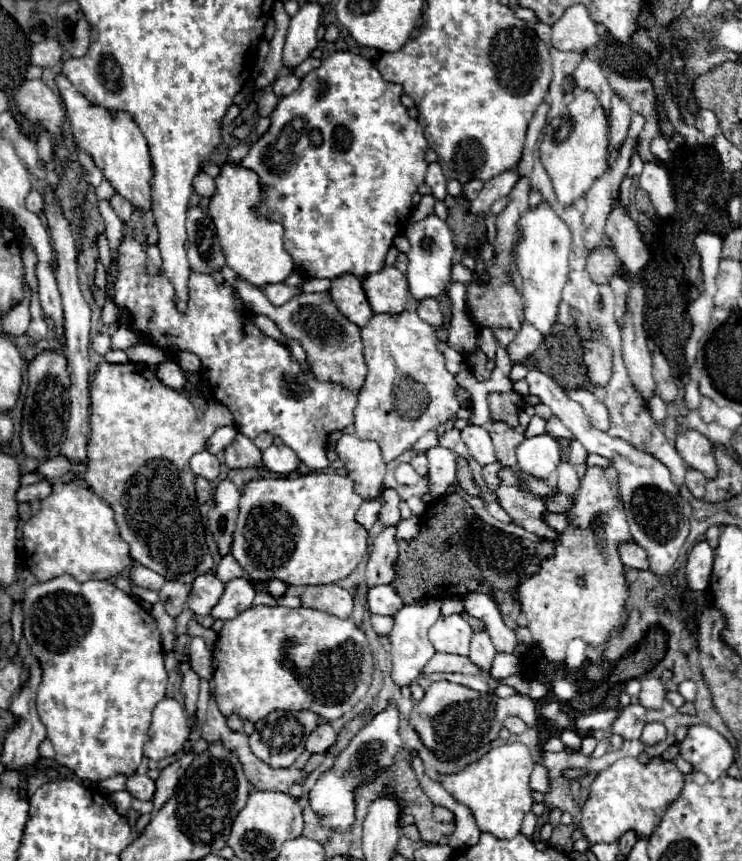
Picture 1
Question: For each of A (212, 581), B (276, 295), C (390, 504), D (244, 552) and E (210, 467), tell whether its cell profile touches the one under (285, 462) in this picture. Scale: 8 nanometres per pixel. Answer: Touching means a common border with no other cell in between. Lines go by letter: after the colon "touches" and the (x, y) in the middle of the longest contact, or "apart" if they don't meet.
A: apart
B: apart
C: apart
D: touches (288, 475)
E: apart

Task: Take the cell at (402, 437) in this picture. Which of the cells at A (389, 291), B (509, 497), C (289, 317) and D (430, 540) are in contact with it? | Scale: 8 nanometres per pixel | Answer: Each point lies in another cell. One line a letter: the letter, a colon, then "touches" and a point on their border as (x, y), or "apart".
A: touches (392, 312)
B: apart
C: touches (364, 359)
D: apart

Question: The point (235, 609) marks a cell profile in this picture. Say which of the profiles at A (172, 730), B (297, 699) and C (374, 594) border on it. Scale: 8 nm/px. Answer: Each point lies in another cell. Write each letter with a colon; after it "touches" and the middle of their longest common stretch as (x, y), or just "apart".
A: apart
B: touches (238, 614)
C: apart

